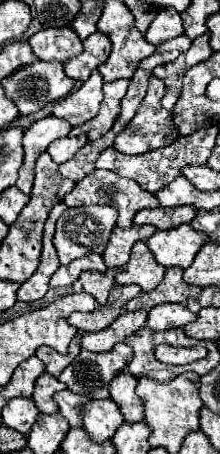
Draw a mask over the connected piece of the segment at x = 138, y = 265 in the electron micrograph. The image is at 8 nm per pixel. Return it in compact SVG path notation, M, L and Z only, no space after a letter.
M137 242L131 250L127 270L121 272L119 276L115 276L115 282L119 286L137 284L137 286L141 286L143 292L149 292L149 290L157 288L157 284L163 280L163 276L165 276L165 268L155 262L147 244Z

